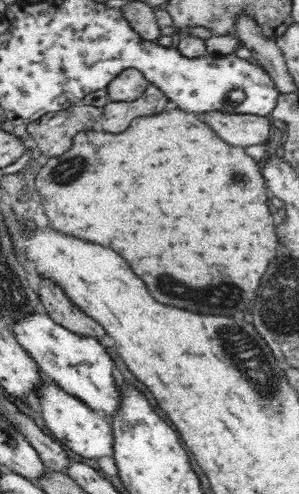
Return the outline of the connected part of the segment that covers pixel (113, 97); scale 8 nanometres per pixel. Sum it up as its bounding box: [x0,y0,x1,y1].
[107,68,150,102]

